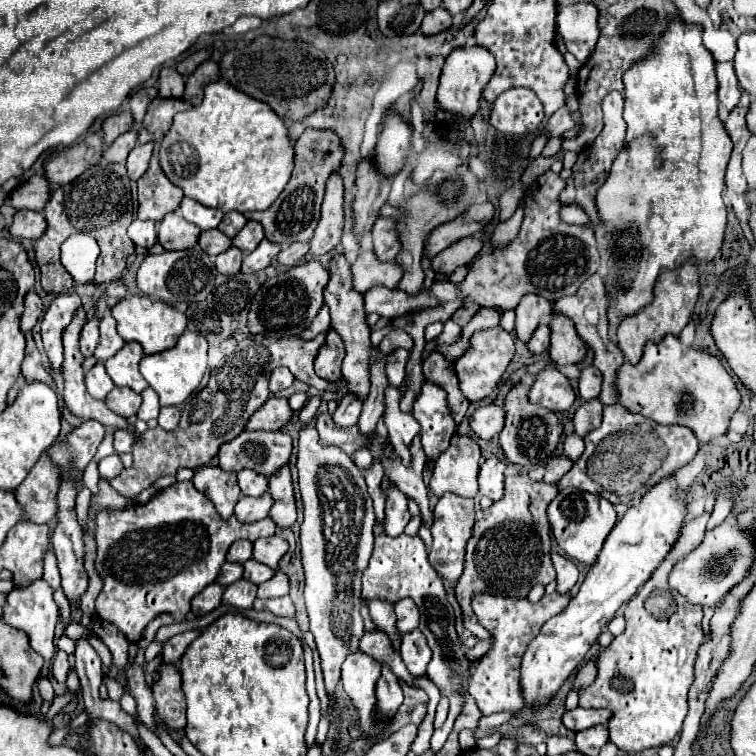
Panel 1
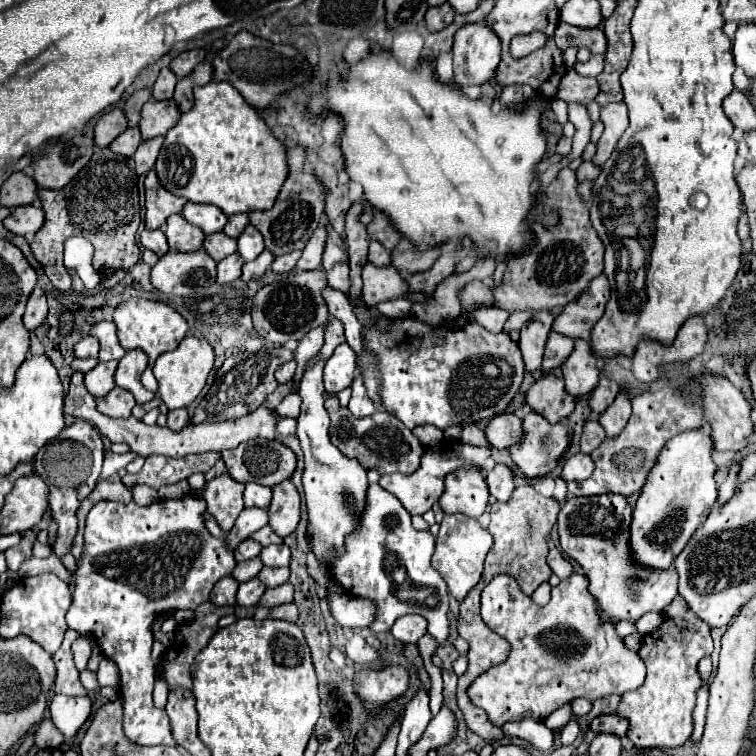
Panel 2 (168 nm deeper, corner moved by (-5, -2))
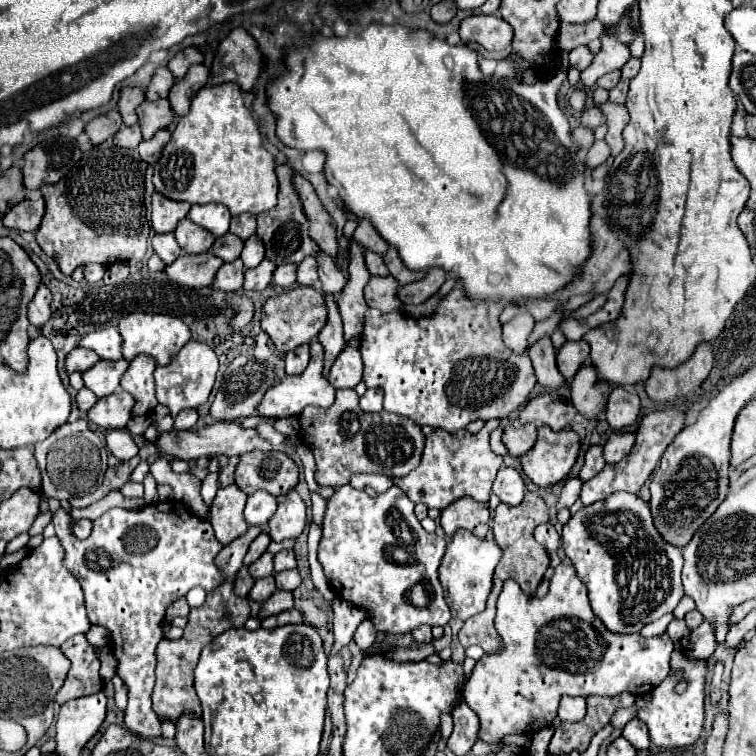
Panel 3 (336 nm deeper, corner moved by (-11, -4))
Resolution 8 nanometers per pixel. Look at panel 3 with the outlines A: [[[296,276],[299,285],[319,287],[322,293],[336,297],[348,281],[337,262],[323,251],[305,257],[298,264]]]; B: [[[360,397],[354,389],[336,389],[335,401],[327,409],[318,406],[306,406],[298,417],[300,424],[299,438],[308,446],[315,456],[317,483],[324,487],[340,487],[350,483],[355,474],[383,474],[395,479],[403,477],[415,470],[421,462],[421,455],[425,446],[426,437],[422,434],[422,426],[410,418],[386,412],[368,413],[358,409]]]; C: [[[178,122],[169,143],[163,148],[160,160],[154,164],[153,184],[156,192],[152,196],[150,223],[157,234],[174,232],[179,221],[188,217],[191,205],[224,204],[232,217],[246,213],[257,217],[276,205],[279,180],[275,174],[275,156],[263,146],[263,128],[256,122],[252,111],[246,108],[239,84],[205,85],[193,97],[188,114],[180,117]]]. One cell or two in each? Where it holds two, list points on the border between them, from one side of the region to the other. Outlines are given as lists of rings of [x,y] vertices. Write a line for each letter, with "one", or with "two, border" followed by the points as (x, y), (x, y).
A: two, border (316, 255), (315, 262), (319, 286)
B: one
C: two, border (156, 191), (171, 199), (184, 200), (192, 204)

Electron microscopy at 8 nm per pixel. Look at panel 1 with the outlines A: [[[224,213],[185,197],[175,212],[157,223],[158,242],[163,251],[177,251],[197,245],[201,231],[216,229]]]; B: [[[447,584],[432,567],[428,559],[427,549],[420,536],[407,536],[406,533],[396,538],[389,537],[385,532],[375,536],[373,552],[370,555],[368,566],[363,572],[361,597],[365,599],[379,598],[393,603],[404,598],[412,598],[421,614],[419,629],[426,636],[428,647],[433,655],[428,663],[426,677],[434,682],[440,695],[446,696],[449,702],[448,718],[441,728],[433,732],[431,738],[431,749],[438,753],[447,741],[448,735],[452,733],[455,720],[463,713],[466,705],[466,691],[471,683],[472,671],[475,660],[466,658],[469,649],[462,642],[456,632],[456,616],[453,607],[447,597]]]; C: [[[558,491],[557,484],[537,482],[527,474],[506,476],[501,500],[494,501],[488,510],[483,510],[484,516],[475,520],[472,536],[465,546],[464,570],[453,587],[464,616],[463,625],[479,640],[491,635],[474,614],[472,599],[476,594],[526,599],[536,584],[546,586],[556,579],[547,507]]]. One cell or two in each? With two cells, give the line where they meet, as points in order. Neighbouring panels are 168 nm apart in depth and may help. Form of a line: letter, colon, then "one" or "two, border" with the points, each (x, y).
A: two, border (178, 210), (187, 221), (196, 225), (201, 230)
B: one
C: one

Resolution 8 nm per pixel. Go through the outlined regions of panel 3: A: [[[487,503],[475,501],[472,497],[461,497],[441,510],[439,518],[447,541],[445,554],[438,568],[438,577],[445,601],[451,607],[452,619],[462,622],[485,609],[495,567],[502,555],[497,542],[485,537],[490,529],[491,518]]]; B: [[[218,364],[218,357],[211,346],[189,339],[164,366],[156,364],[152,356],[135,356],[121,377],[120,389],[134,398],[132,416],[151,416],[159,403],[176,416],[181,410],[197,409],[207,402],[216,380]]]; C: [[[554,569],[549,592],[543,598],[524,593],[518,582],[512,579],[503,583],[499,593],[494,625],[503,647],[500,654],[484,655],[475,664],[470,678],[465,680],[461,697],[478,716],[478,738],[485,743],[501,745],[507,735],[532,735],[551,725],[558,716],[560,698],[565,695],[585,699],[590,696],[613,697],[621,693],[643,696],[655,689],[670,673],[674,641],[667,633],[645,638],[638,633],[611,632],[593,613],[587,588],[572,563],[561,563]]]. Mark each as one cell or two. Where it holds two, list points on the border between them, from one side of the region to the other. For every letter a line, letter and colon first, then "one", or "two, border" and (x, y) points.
A: two, border (484, 537), (476, 536), (468, 529), (458, 528), (447, 540)
B: two, border (157, 364), (153, 370), (153, 381), (155, 397), (159, 402)
C: one

